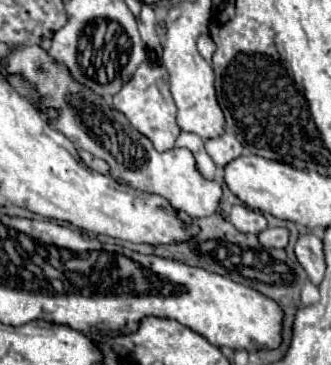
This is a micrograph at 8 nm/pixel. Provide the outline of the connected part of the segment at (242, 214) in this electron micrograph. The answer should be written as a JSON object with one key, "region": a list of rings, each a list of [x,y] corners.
{"region":[[[242,204],[240,206],[232,206],[232,210],[230,210],[230,222],[240,232],[260,234],[262,230],[266,230],[266,218],[262,216],[262,212],[252,210],[248,206],[242,206]]]}

